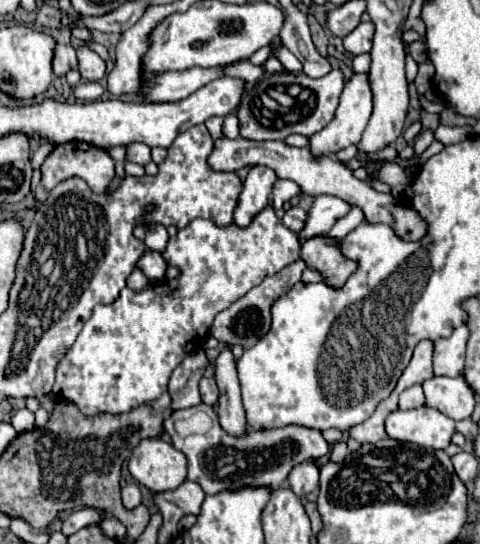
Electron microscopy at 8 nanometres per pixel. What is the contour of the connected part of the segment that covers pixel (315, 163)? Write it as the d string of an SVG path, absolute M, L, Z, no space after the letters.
M215 139L213 153L209 155L209 167L213 171L237 171L241 167L253 167L253 165L267 165L271 167L279 179L291 179L295 181L305 195L317 197L317 195L333 195L343 201L347 201L353 207L359 207L365 215L365 221L369 223L385 223L393 227L397 237L403 241L419 241L427 233L427 221L409 205L399 203L393 195L377 193L367 181L357 179L341 161L335 157L321 157L315 159L311 151L291 147L285 141L249 141L249 139Z

